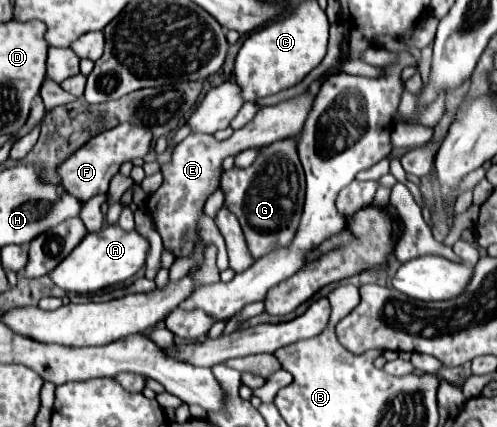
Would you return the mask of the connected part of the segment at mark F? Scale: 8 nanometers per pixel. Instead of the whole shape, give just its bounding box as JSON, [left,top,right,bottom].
[58,123,152,201]

